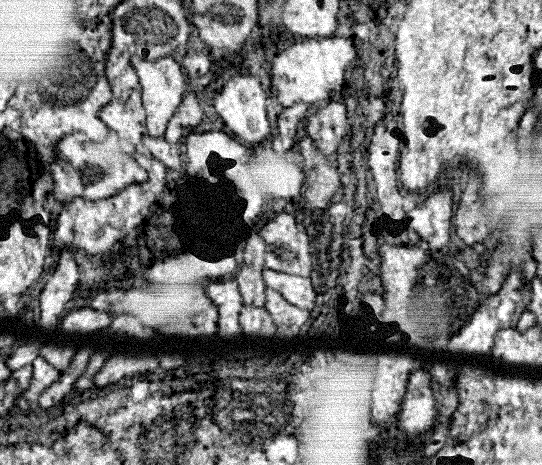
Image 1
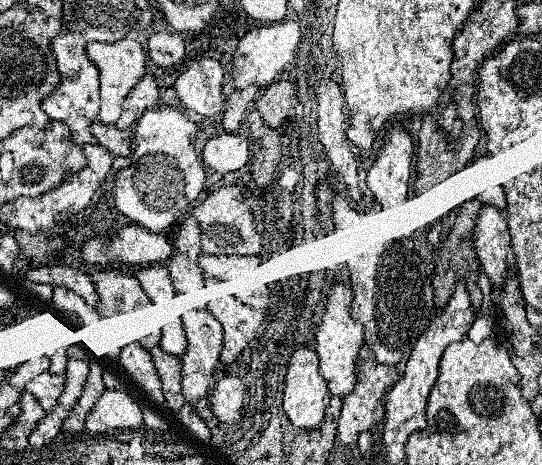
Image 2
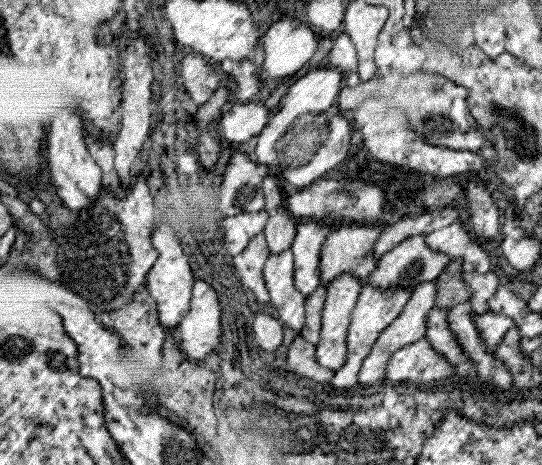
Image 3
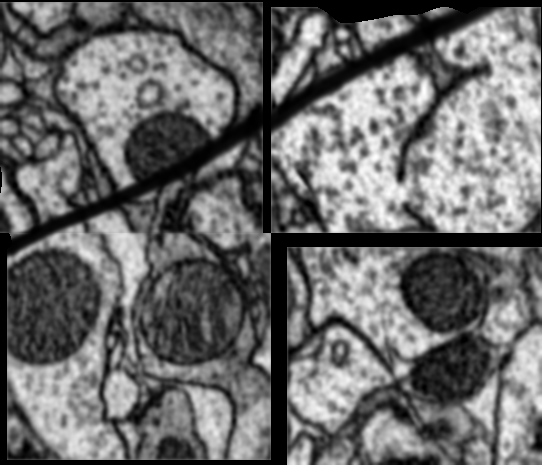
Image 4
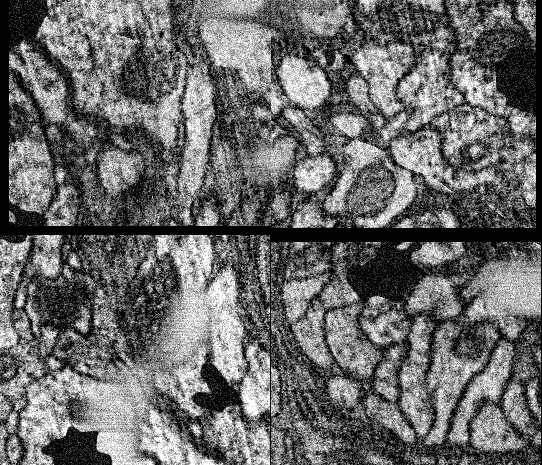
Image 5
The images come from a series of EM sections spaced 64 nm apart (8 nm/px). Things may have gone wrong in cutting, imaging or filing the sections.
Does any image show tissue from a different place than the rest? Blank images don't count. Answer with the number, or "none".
4

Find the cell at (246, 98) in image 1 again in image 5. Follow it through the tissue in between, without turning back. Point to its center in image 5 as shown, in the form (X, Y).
(303, 81)

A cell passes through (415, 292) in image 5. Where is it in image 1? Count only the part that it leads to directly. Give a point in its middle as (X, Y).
(194, 316)

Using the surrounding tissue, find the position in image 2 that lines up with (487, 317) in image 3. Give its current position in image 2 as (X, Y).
(45, 376)

